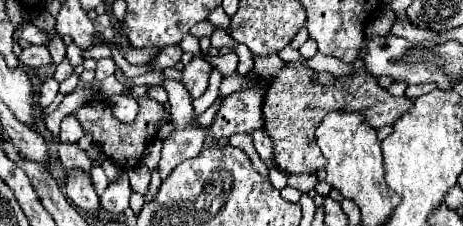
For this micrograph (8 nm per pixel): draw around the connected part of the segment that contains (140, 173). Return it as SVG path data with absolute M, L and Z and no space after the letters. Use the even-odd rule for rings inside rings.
M139 162L135 168L129 168L129 170L127 170L127 174L129 174L129 182L131 182L131 188L133 188L133 192L147 194L149 180L151 180L151 174L149 174L147 166L145 166L143 162Z

